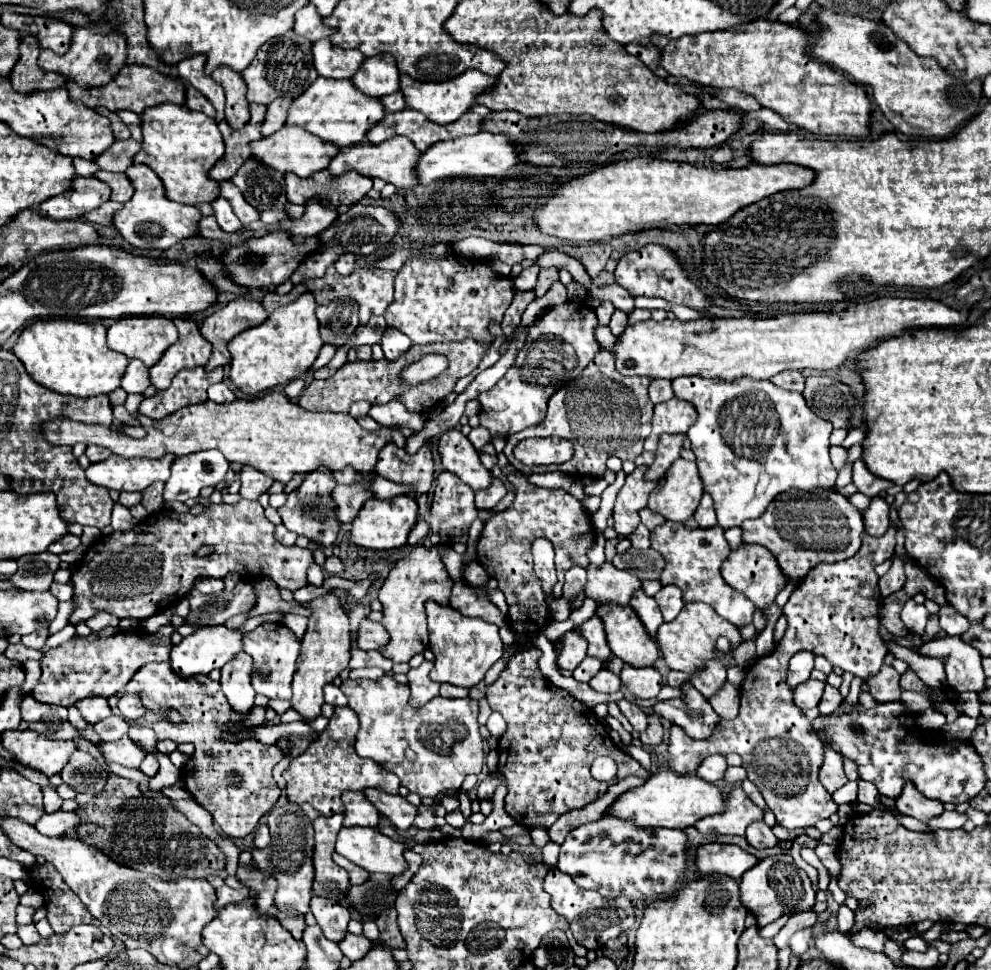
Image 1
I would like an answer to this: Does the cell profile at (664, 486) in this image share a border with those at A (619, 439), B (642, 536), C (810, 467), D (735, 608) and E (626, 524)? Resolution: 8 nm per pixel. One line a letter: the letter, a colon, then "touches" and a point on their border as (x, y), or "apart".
A: apart
B: apart
C: touches (699, 475)
D: touches (674, 521)
E: touches (650, 493)

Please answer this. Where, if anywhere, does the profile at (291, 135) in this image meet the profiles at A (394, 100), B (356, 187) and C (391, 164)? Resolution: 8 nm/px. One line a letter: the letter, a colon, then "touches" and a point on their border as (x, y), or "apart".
A: apart
B: touches (306, 177)
C: touches (331, 158)

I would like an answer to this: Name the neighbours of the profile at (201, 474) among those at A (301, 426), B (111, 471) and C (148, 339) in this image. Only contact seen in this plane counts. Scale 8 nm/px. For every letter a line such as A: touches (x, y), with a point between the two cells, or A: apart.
A: touches (207, 449)
B: touches (170, 469)
C: apart

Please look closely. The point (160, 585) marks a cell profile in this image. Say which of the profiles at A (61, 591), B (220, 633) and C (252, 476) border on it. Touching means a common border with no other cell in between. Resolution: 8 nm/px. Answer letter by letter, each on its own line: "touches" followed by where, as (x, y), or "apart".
A: touches (72, 589)
B: apart
C: touches (249, 499)

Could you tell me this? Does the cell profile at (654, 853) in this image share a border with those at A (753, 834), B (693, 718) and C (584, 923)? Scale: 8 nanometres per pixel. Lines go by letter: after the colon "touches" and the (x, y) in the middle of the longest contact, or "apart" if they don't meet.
A: apart
B: apart
C: touches (592, 889)

